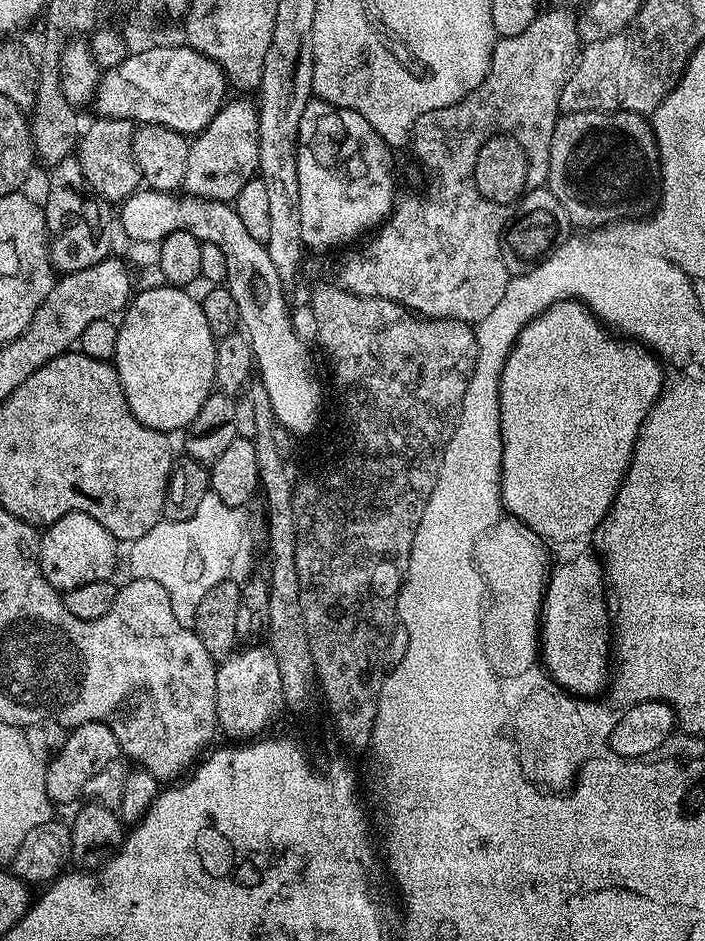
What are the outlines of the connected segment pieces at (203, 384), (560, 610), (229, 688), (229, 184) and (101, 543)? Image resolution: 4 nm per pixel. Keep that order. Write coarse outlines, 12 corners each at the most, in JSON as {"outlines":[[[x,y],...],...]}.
{"outlines":[[[180,286],[137,291],[114,367],[173,434],[214,391],[217,337]],[[593,560],[551,569],[540,605],[544,671],[596,692],[613,647]],[[252,642],[216,669],[217,727],[242,742],[286,708],[271,648]],[[229,99],[189,143],[183,191],[235,201],[257,175],[255,103]],[[90,514],[43,529],[40,569],[61,593],[112,580],[118,541]]]}

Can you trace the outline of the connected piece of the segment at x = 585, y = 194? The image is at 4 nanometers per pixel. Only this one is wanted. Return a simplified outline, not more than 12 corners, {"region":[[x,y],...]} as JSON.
{"region":[[641,113],[557,119],[546,187],[577,229],[631,217],[659,175]]}

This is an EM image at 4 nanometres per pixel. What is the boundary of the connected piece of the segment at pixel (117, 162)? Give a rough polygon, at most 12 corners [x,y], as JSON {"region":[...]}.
{"region":[[96,118],[78,159],[88,187],[123,202],[141,187],[133,121]]}

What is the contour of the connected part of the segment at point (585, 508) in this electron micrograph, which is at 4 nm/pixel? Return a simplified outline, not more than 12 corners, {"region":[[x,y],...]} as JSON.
{"region":[[579,300],[500,375],[500,497],[541,540],[616,498],[661,365]]}

